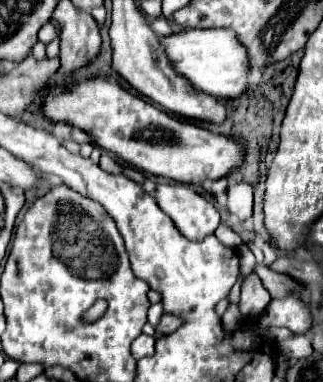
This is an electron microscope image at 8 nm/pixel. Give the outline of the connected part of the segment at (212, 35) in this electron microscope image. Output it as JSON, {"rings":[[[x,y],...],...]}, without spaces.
{"rings":[[[190,29],[182,33],[174,33],[170,37],[162,37],[162,45],[166,47],[166,55],[172,61],[172,67],[186,77],[196,89],[214,95],[214,97],[230,97],[236,99],[248,89],[250,55],[246,45],[238,41],[232,29]]]}

